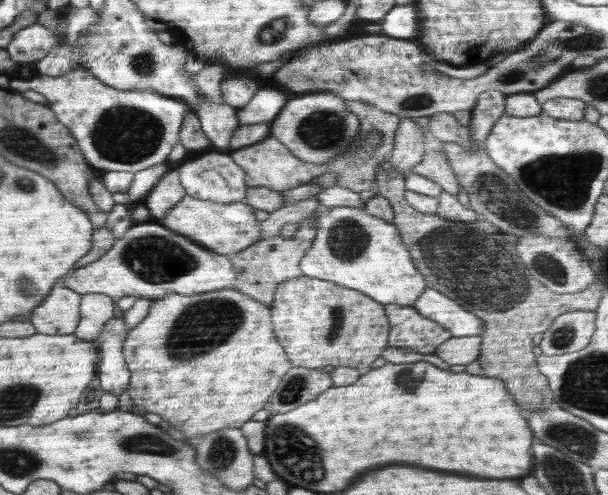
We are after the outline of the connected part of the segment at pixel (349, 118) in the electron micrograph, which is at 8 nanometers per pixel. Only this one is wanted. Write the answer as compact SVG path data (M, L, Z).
M331 91L291 97L271 124L272 137L296 158L312 164L326 164L342 156L359 132L360 122L344 98Z

